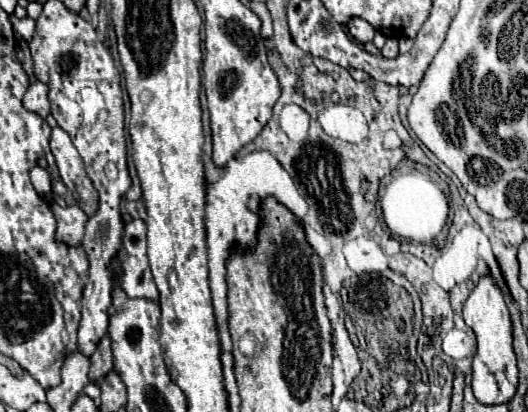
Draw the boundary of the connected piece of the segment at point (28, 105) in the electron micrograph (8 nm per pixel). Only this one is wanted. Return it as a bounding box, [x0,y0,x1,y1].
[22,82,50,118]

